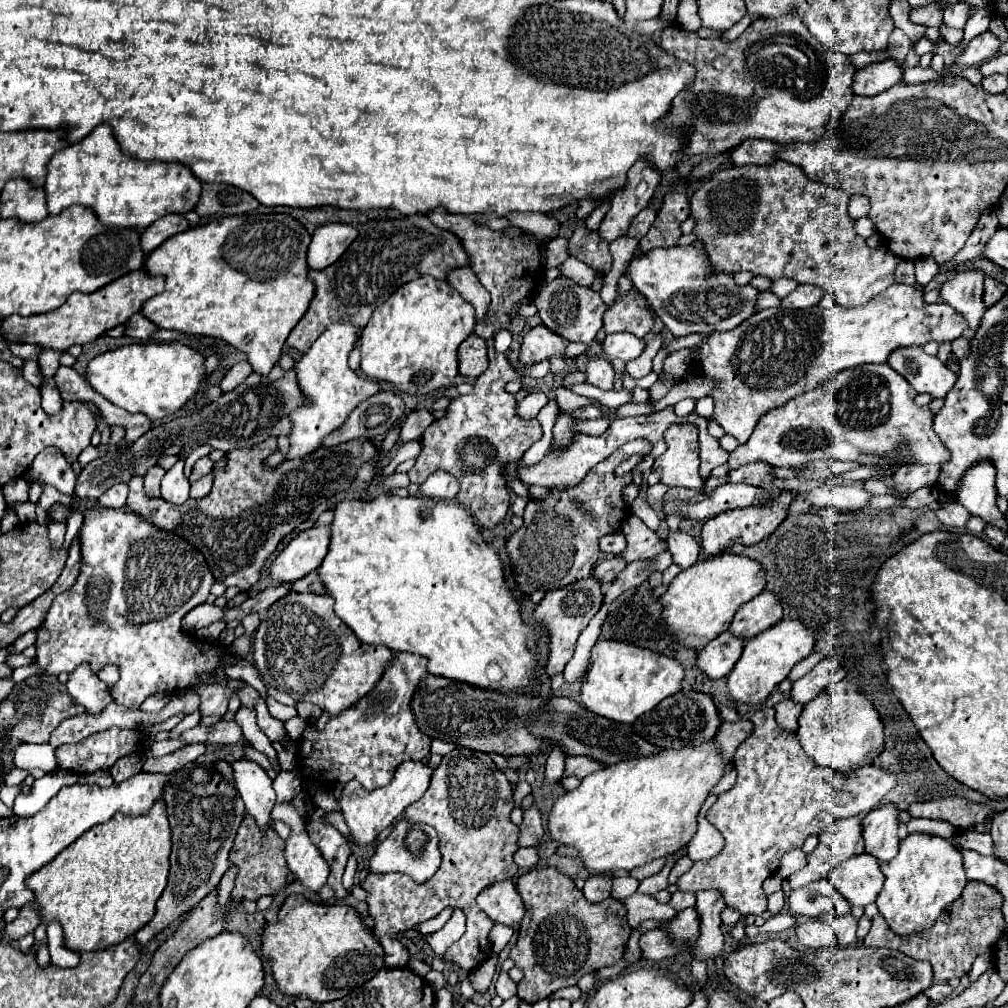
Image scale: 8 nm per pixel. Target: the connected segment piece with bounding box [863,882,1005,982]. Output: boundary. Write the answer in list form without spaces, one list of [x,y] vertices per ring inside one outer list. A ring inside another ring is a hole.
[[[969,882],[965,886],[963,894],[951,906],[947,906],[947,910],[941,912],[937,922],[923,934],[899,936],[887,926],[885,918],[881,914],[877,914],[873,918],[873,926],[867,934],[867,938],[863,940],[863,944],[899,950],[903,954],[909,954],[915,960],[931,962],[933,976],[937,982],[947,982],[951,978],[963,978],[971,970],[973,960],[983,952],[993,952],[995,942],[999,940],[999,934],[1005,932],[1001,902],[1003,902],[1003,898],[995,888],[991,888],[983,882],[981,884]],[[967,942],[975,942],[975,946],[979,946],[979,950],[975,950],[975,954],[967,954]]]

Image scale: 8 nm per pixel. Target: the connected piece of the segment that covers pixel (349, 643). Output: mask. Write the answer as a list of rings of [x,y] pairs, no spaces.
[[[289,592],[279,598],[271,608],[261,616],[261,624],[253,636],[253,660],[265,684],[287,692],[297,702],[317,704],[321,710],[331,716],[343,712],[347,706],[353,706],[383,676],[387,662],[395,656],[387,646],[363,644],[355,638],[349,626],[337,618],[333,612],[333,598],[329,594],[311,594],[311,592]]]

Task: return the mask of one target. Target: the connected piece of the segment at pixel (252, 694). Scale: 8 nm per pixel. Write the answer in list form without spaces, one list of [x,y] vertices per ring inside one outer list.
[[[243,686],[241,690],[237,690],[237,694],[241,698],[241,704],[243,706],[249,706],[249,708],[253,708],[255,706],[255,700],[259,698],[259,692],[255,688],[251,688],[251,686]]]

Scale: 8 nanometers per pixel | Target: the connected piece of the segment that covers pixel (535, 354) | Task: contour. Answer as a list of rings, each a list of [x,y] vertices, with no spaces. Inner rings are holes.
[[[545,326],[531,328],[523,336],[521,344],[521,354],[519,354],[519,364],[521,366],[531,366],[539,364],[543,360],[549,360],[549,372],[553,374],[563,374],[565,372],[565,360],[563,352],[569,342],[563,342],[563,338],[555,338]]]

